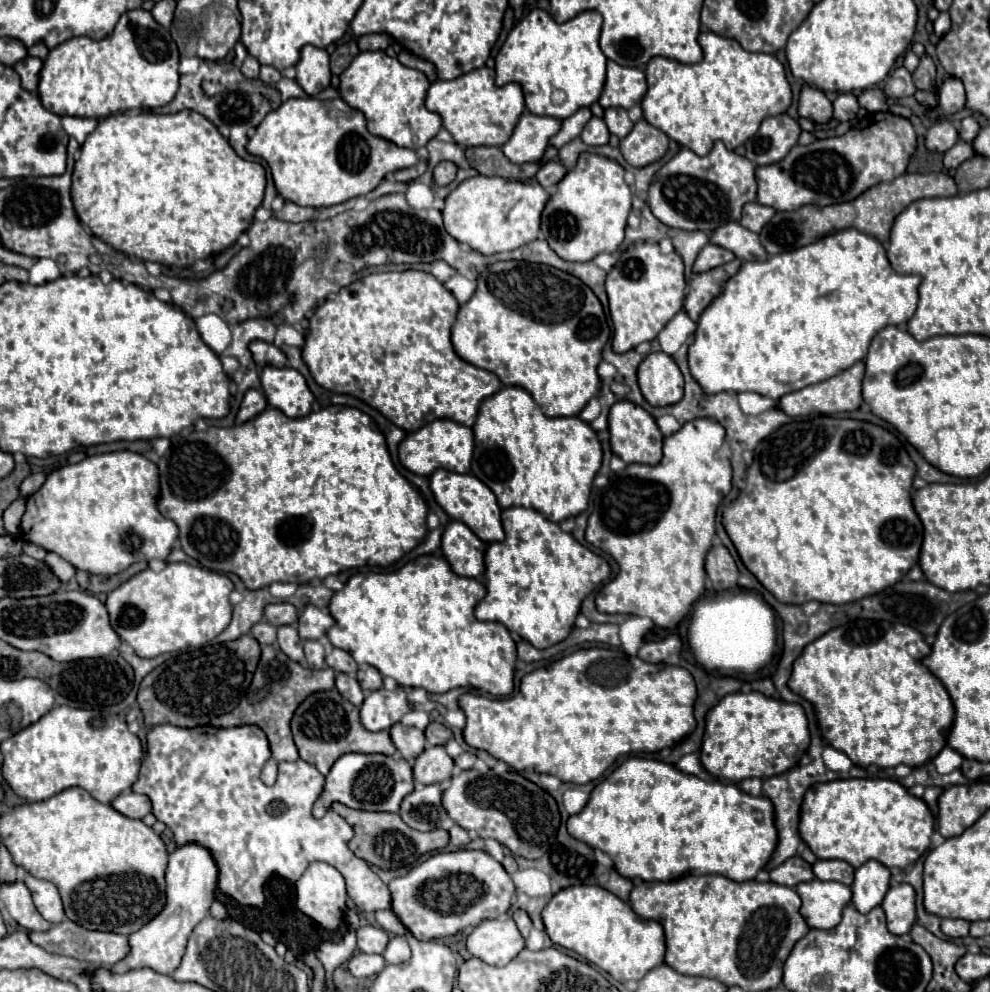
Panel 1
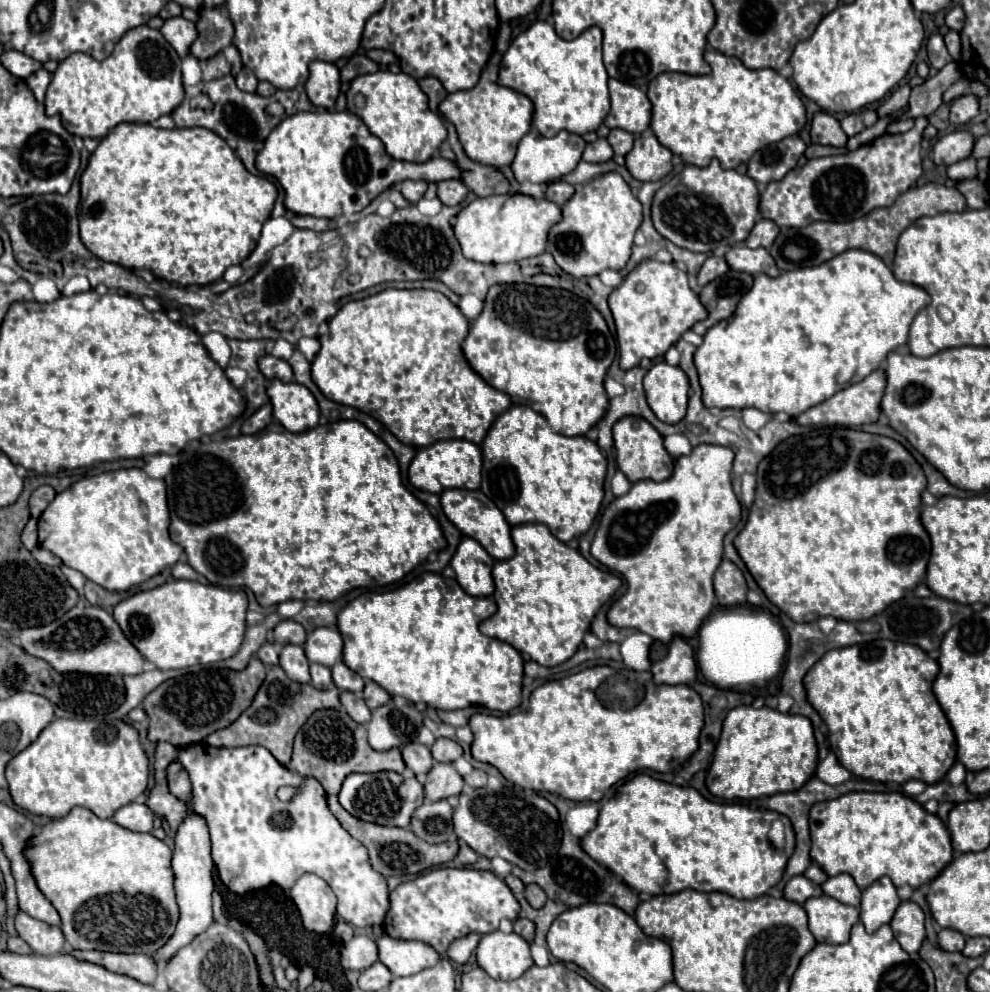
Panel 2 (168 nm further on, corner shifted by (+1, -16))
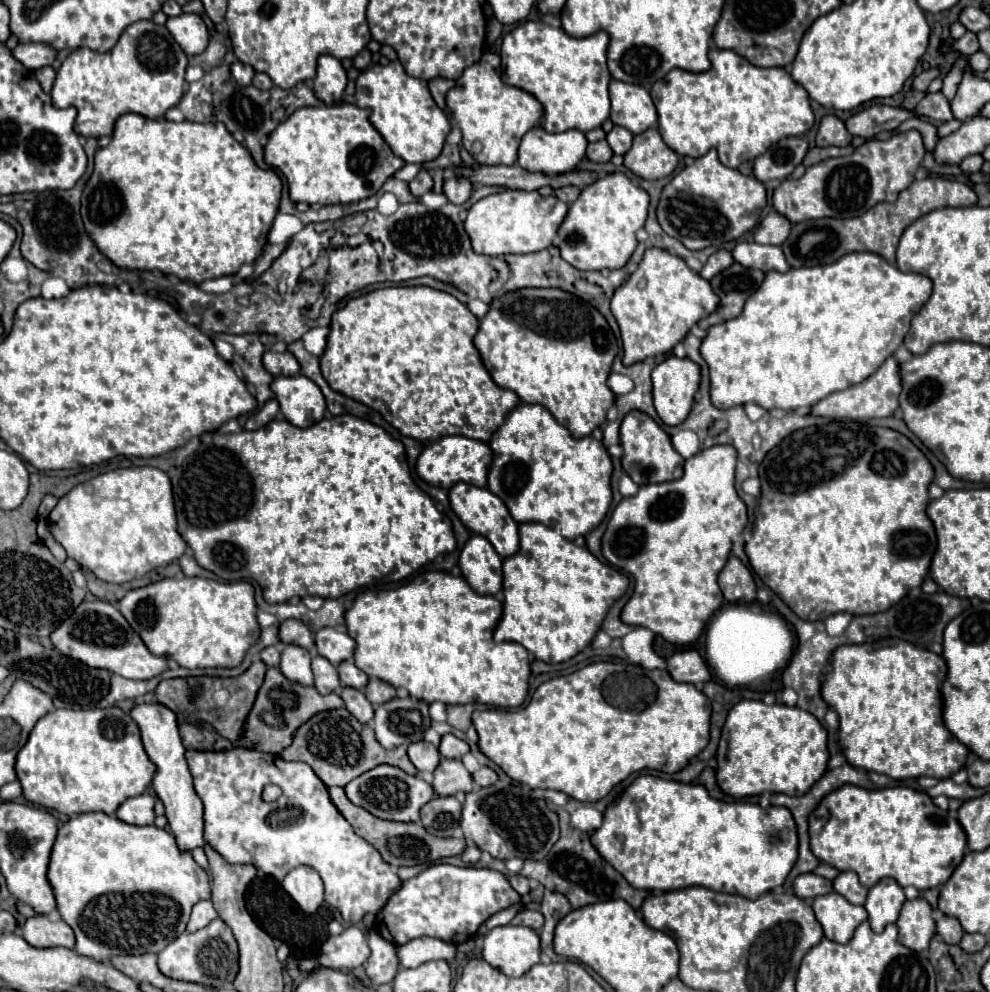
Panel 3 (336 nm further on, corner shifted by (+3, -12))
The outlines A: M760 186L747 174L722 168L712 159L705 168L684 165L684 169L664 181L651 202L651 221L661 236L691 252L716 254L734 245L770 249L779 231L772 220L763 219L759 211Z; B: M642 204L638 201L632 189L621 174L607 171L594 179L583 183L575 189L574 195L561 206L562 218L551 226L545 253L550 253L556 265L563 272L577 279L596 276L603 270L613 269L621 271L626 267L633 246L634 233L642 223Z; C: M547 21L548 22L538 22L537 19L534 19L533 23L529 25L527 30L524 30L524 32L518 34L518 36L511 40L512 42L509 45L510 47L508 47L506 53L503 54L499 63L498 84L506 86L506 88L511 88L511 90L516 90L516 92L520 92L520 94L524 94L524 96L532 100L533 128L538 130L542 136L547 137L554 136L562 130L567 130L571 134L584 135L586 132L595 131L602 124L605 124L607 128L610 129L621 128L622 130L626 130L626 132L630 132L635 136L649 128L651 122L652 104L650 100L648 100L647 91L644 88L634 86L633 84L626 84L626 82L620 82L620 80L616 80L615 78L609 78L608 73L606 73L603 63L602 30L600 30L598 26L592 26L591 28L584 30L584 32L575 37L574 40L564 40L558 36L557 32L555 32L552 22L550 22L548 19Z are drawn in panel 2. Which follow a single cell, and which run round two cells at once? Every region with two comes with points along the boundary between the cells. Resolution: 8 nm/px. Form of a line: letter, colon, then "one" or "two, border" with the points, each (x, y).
A: two, border (761, 218), (749, 229), (743, 243)
B: one
C: two, border (609, 78), (607, 80), (607, 87), (610, 109), (602, 120), (603, 123)

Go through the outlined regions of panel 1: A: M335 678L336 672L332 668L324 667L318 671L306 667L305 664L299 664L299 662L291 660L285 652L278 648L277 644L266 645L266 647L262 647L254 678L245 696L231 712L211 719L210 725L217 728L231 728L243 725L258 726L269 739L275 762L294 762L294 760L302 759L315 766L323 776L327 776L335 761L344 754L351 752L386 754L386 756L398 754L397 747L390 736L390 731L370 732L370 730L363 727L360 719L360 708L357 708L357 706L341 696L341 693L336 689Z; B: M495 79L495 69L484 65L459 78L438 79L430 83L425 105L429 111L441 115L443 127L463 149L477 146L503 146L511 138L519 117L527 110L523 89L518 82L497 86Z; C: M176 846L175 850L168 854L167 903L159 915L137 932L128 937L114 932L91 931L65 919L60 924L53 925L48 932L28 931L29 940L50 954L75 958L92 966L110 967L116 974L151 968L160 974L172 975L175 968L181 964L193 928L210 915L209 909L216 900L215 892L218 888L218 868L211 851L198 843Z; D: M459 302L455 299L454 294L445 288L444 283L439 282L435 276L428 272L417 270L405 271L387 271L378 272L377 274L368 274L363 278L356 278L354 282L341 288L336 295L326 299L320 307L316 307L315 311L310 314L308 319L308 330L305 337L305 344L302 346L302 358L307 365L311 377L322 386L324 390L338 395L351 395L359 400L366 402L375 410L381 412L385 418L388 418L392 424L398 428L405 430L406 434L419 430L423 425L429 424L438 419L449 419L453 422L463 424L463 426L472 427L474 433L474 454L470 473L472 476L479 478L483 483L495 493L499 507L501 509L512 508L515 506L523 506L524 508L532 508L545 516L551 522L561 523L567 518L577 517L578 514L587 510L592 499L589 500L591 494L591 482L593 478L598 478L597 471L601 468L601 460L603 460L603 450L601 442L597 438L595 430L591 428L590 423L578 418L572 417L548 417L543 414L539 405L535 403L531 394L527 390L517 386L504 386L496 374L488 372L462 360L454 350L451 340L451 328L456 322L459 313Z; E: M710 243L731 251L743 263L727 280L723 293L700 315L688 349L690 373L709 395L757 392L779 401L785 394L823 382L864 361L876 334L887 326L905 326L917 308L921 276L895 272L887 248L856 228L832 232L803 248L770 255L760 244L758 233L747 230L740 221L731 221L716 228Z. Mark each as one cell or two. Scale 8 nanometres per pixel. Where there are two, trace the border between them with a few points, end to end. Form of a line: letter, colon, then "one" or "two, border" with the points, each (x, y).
A: two, border (335, 687), (311, 693), (296, 708), (290, 719), (289, 724), (292, 738), (300, 758)
B: one
C: two, border (128, 937), (129, 950), (126, 956), (109, 966)
D: two, border (501, 387), (479, 405), (472, 427)
E: two, border (770, 256), (764, 260), (755, 259), (743, 262)

